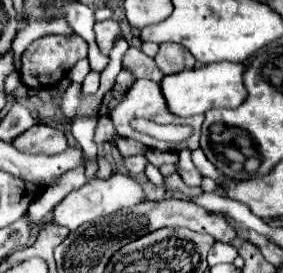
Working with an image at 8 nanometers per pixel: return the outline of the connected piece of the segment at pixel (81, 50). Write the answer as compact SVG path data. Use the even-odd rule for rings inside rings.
M76 34L70 37L64 37L64 35L46 35L46 37L40 37L40 39L32 41L32 45L22 55L22 69L20 69L22 81L24 81L26 87L38 89L38 91L54 87L54 85L58 85L68 75L70 67L76 61L87 58L87 55L88 44Z

